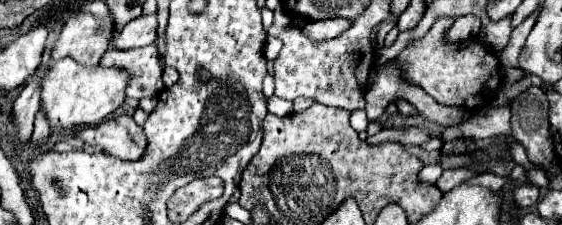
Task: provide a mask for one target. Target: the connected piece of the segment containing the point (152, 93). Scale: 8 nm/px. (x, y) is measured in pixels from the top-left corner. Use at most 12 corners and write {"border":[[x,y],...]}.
{"border":[[156,45],[108,49],[102,67],[130,75],[126,97],[156,97],[162,63]]}

